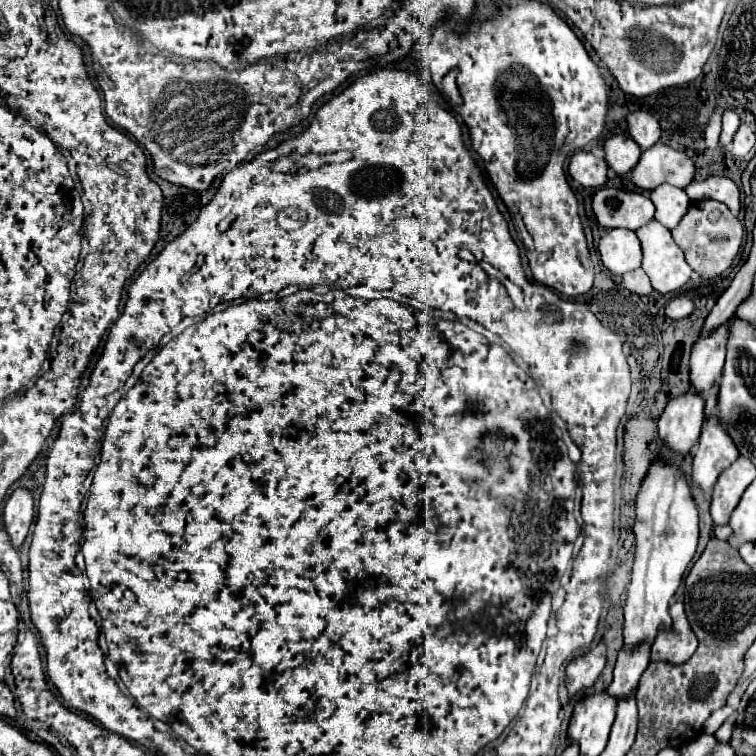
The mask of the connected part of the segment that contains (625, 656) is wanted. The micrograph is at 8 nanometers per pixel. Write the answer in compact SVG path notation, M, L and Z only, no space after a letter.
M638 648L638 652L626 652L620 650L616 668L614 668L614 680L608 686L608 694L614 696L616 700L626 700L634 694L638 688L642 672L650 664L650 650L648 648Z

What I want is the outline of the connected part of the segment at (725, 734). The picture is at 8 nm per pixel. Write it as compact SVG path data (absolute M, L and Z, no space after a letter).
M730 716L730 718L726 718L726 722L716 730L714 736L716 736L722 744L728 744L730 738L732 738L732 728L734 728L734 718Z

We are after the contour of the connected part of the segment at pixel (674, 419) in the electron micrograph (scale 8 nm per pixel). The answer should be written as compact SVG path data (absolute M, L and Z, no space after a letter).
M686 392L670 400L658 420L658 436L664 446L676 456L684 458L700 438L704 422L704 400L696 392Z

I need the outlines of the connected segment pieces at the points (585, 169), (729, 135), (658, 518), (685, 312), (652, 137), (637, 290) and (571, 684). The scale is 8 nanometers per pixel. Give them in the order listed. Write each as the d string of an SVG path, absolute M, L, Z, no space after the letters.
M576 152L570 160L568 166L570 176L580 182L582 186L590 186L590 188L600 188L606 184L608 180L608 164L604 158L594 156L592 152Z
M724 110L724 116L722 116L722 134L720 134L720 146L722 148L728 148L736 130L740 126L740 116L736 110Z
M654 462L636 498L636 556L632 582L624 604L624 648L634 650L640 644L652 646L660 632L672 630L668 604L676 594L682 576L698 546L698 510L690 496L686 476L672 464Z
M680 294L666 304L666 316L672 320L684 320L692 312L694 312L694 300L686 294Z
M642 110L632 112L628 116L628 132L642 150L652 148L660 140L660 134L662 134L658 120Z
M642 268L624 274L624 276L622 276L622 282L624 282L624 286L626 286L630 292L634 292L634 294L638 294L638 296L650 296L650 294L654 292L654 288L652 288L652 284L650 284L650 278L646 276L646 272L644 272Z
M600 642L594 650L584 654L582 658L574 660L566 668L566 686L568 694L576 696L582 690L592 688L592 684L598 680L602 668L606 664L606 646Z

